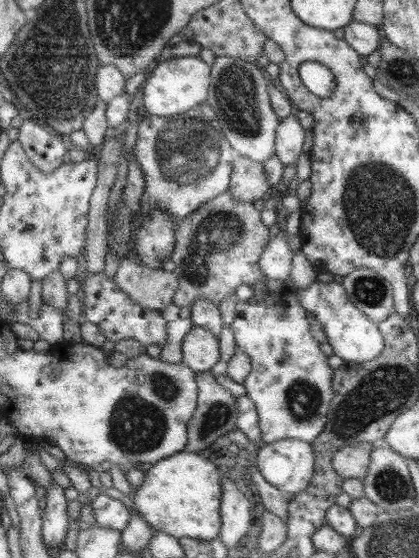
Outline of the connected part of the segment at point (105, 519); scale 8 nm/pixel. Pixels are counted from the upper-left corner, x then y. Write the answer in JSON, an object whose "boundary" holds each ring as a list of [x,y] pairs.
{"boundary":[[[98,494],[91,502],[96,524],[100,527],[122,531],[130,522],[130,510],[122,501],[108,494]]]}

